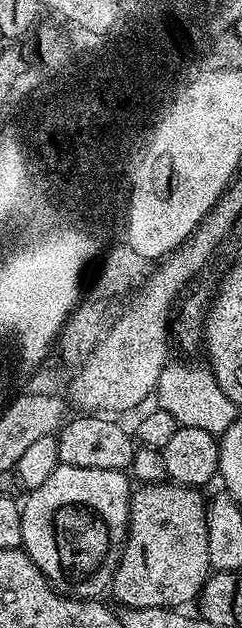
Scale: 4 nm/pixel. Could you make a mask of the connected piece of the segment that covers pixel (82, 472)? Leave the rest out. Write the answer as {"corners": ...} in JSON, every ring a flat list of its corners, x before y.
{"corners":[[59,464,56,472,52,472,52,476,48,476,48,480,44,480,44,484,40,484,40,488,29,491,30,499,24,502,22,506,22,544,21,549,36,564,36,568,40,568,40,572,48,579,50,585,60,594,65,594,72,598,80,598,83,600,94,600,111,589,114,581,114,574,118,570,118,561,122,558,122,547,126,544,126,528,130,525,130,495,132,493,132,482,123,471,105,470,104,468,72,468]]}

